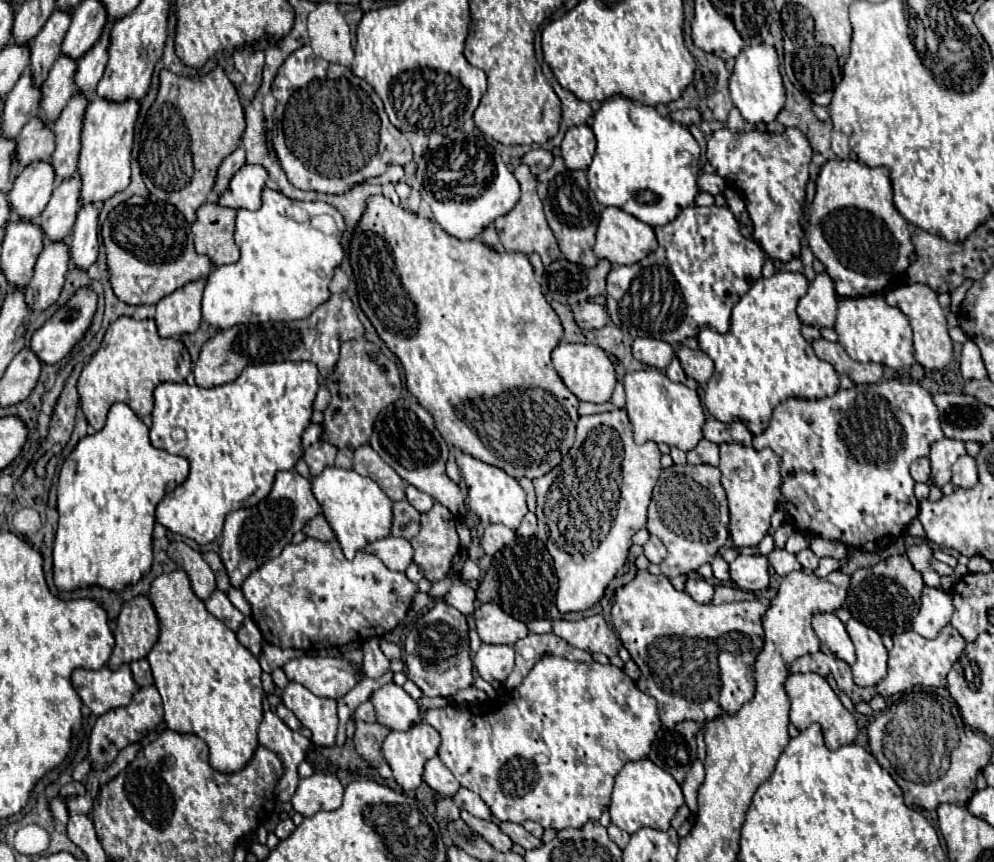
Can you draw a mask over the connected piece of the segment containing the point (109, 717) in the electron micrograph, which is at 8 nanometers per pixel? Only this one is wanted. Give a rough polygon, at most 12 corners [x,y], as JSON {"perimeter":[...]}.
{"perimeter":[[141,687],[95,721],[87,761],[107,769],[117,753],[163,721],[161,695]]}

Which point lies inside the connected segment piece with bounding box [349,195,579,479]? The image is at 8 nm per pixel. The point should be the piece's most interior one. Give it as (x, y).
(471, 327)

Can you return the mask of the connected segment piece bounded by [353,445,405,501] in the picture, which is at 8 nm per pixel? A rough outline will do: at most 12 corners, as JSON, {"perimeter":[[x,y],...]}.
{"perimeter":[[369,445],[355,449],[353,471],[373,479],[391,501],[403,479]]}

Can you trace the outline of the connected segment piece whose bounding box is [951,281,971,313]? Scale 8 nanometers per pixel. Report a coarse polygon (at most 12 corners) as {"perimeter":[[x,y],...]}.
{"perimeter":[[971,281],[951,293],[951,311],[959,311],[961,301],[965,299]]}

